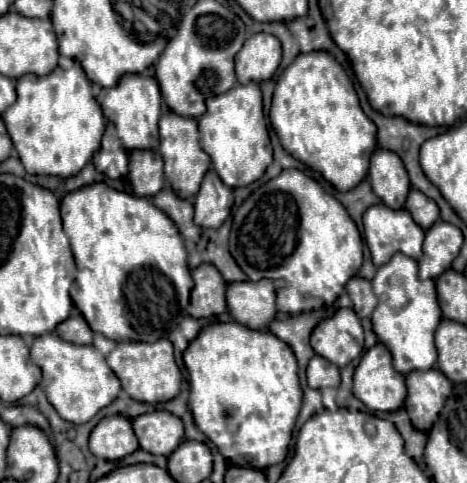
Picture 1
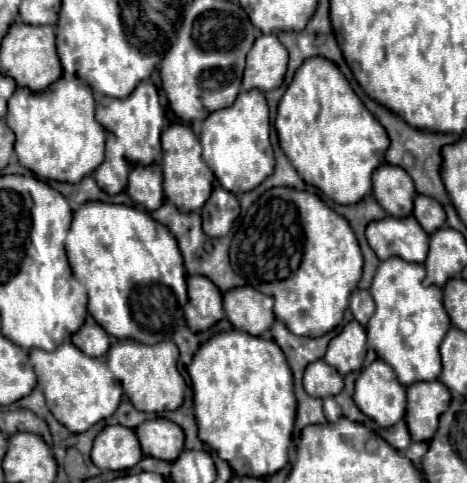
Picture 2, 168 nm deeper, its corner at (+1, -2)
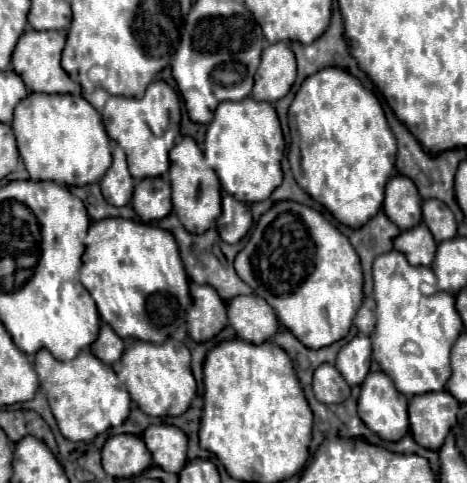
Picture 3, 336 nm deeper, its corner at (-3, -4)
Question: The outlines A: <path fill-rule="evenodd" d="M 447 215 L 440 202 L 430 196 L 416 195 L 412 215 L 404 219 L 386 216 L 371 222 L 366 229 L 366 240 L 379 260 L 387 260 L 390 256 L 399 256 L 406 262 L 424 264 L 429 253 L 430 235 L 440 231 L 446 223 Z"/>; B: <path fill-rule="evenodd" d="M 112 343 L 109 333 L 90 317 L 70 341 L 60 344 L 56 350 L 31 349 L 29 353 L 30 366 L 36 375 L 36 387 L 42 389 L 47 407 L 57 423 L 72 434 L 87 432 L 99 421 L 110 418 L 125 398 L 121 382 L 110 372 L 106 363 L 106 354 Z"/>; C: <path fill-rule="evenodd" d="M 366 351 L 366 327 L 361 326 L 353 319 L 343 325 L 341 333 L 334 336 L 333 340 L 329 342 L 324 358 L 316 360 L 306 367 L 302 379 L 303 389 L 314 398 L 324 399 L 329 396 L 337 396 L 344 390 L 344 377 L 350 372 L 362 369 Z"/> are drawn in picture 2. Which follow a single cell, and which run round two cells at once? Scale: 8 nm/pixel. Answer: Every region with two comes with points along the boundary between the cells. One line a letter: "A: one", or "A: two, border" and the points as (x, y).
A: two, border (413, 215), (416, 221), (430, 234)
B: two, border (71, 340), (86, 355), (105, 357)
C: two, border (321, 359), (331, 365), (343, 377)

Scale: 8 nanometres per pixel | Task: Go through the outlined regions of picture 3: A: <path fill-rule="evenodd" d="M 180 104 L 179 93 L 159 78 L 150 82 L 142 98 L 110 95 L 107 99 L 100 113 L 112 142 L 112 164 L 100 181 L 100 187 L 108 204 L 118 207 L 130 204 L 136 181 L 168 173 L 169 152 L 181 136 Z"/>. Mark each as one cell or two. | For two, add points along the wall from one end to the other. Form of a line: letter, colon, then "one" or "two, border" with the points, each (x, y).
A: two, border (112, 142), (124, 152), (128, 172), (135, 181)

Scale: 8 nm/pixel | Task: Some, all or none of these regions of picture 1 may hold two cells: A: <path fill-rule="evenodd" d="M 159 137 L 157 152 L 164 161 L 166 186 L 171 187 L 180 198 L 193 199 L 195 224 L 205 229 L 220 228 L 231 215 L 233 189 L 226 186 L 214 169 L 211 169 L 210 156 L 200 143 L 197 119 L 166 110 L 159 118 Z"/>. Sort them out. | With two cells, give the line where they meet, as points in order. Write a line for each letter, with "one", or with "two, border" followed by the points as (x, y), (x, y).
A: two, border (210, 169), (203, 175), (193, 198)

